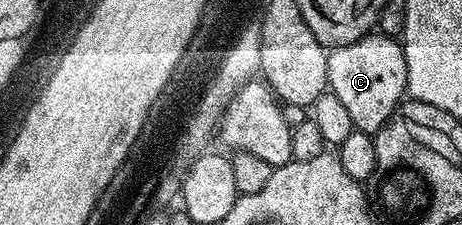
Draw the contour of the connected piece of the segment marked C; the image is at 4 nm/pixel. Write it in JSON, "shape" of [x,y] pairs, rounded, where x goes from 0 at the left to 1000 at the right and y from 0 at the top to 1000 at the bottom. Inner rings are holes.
{"shape":[[[803,142],[751,204],[721,209],[706,262],[712,413],[736,427],[753,516],[762,516],[768,578],[786,578],[803,604],[816,596],[883,418],[883,320],[868,182],[838,169],[825,142]]]}

